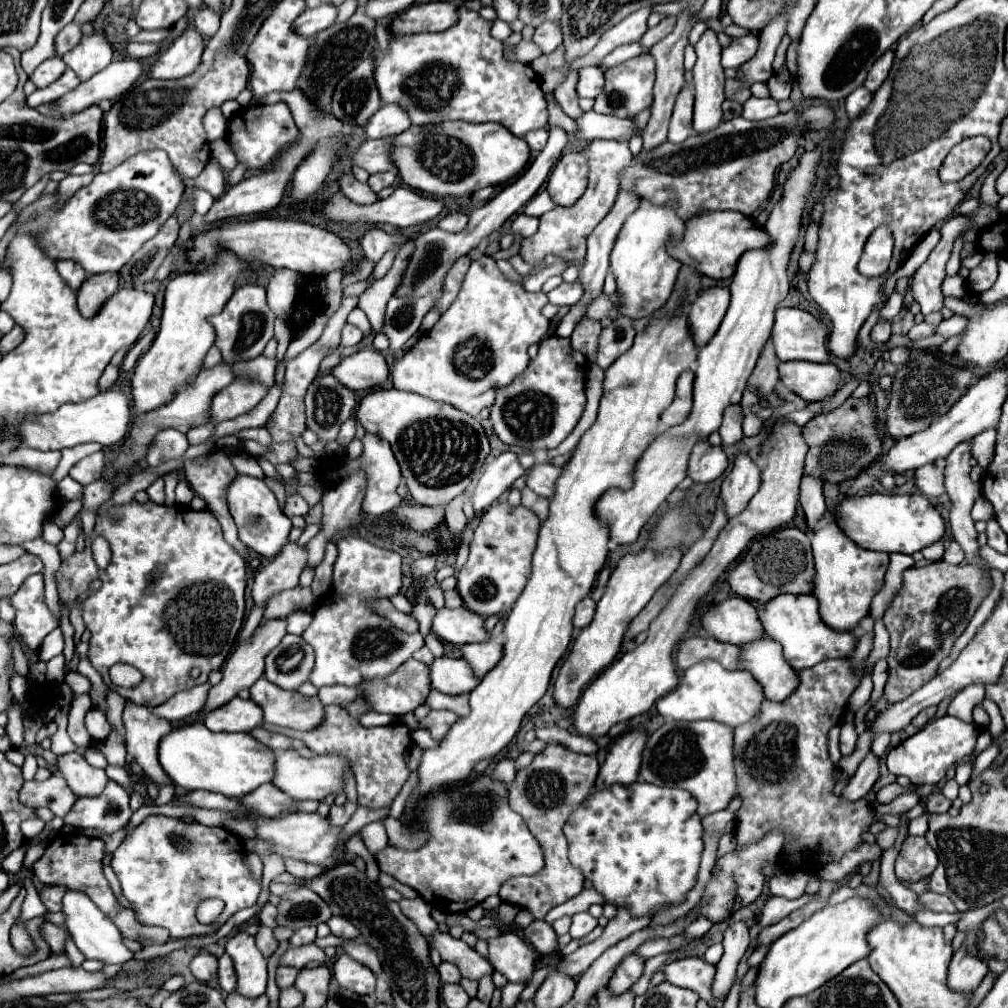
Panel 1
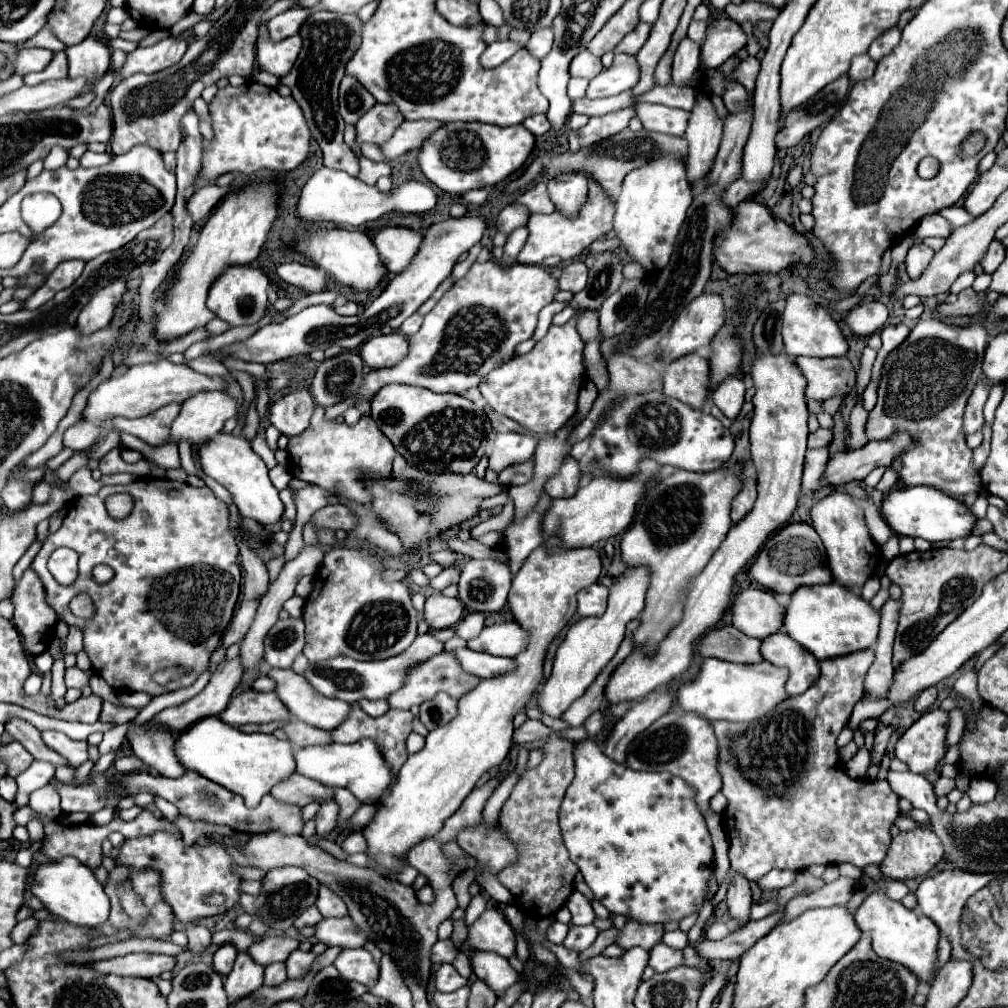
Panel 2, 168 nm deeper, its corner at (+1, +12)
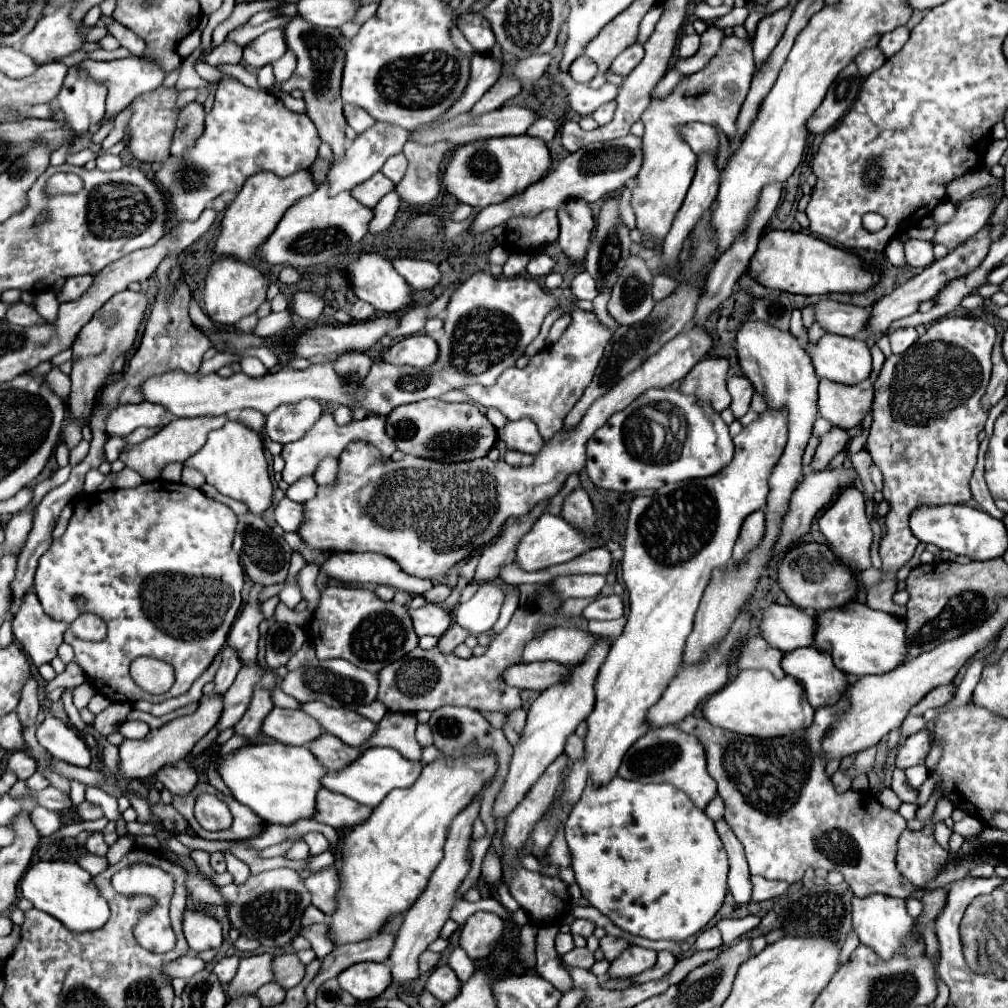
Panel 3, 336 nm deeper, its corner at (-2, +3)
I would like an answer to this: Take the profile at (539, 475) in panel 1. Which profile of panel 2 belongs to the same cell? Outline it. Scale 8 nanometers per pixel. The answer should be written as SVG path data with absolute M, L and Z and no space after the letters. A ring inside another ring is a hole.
M566 456L560 472L546 482L544 490L550 498L570 498L572 494L578 492L580 484L582 484L580 464L572 456Z

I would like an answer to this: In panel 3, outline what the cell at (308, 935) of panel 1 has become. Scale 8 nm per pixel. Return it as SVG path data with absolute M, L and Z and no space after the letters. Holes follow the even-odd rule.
M307 907L307 911L303 913L303 927L309 927L313 923L323 923L325 921L325 915L317 909L317 907Z

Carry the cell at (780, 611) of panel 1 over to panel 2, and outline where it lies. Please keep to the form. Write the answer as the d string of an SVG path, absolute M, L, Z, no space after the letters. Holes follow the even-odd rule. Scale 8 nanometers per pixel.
M832 582L824 586L804 586L792 594L792 602L786 606L784 628L786 632L818 660L846 656L858 650L872 648L876 644L880 626L880 612L862 596Z

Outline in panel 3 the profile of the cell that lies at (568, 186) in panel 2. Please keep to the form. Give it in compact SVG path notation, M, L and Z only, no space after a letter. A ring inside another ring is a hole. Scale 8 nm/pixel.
M569 199L563 207L557 211L559 217L559 247L567 257L573 261L583 261L593 229L593 215L591 207L583 199Z

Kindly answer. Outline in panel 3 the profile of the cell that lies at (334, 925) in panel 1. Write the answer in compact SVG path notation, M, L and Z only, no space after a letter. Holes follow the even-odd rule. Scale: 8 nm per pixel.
M327 867L319 873L313 873L305 879L307 889L313 895L313 905L317 909L321 909L327 917L331 917L335 913L337 901L335 901L335 893L339 889L339 881L337 881L337 873L333 867Z

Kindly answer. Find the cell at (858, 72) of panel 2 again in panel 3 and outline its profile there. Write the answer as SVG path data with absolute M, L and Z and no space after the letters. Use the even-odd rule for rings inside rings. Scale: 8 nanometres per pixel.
M877 47L875 49L865 49L865 51L859 53L855 63L859 67L859 73L863 77L867 77L867 75L871 75L875 69L879 69L885 63L885 57L883 57L883 53Z

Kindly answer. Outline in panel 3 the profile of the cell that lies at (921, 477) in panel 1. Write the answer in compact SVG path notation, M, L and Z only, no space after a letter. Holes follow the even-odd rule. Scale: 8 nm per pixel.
M943 317L935 323L931 323L927 327L927 333L921 335L905 353L901 355L891 355L889 359L885 359L883 363L883 369L875 381L875 405L873 405L873 423L869 427L869 437L867 437L867 451L871 455L871 459L879 465L879 469L883 471L883 497L889 501L889 513L885 517L885 535L881 539L881 547L879 547L879 553L881 553L881 561L883 561L883 571L887 571L885 579L881 583L877 583L875 587L871 587L867 591L867 605L871 609L879 609L879 611L885 611L885 613L891 613L891 615L897 615L897 617L905 617L907 609L905 607L899 607L893 603L893 593L895 593L895 573L913 557L915 553L915 547L919 545L919 541L915 539L915 535L911 533L909 529L909 515L915 507L927 503L927 505L945 505L945 503L969 503L971 501L971 491L969 491L969 479L971 479L971 473L975 469L975 463L977 463L977 451L979 451L979 439L977 435L983 431L985 427L985 419L987 419L987 411L981 409L979 401L987 389L987 383L989 383L989 377L991 377L991 351L993 351L993 343L995 343L995 329L993 325L989 325L987 321L983 319L977 319L977 317Z

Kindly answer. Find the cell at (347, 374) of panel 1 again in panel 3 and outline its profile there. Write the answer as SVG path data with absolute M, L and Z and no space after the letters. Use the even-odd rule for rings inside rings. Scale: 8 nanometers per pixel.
M417 333L399 339L383 353L383 361L391 365L411 365L411 367L429 367L437 359L437 343L433 337Z

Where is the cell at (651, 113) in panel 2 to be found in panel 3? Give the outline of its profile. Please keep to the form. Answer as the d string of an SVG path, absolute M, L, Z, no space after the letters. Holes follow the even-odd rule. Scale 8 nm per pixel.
M685 123L683 127L679 127L679 133L693 147L695 153L701 153L701 151L717 153L717 131L711 125Z

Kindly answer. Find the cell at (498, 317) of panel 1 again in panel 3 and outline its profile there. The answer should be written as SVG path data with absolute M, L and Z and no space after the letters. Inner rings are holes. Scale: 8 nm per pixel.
M475 273L465 283L461 283L447 305L447 315L443 321L443 335L437 339L439 357L431 367L413 369L413 367L393 367L389 363L373 363L369 375L363 381L363 397L359 395L359 403L351 403L351 409L365 409L367 413L387 415L393 407L423 401L423 399L437 399L451 389L463 389L473 383L481 383L485 387L495 385L499 375L513 367L515 361L525 353L527 345L539 335L541 323L549 311L557 307L557 297L545 293L545 289L527 277L493 277L489 273Z

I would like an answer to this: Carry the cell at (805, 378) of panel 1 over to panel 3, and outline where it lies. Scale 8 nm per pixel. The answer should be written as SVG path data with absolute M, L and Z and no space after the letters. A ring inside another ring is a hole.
M819 381L819 415L835 427L853 429L861 425L865 411L873 405L873 387L869 381L847 387L843 383Z

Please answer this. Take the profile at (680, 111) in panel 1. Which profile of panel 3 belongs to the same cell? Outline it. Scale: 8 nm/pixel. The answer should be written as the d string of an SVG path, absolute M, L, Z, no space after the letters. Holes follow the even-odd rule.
M685 35L679 41L679 49L677 49L677 59L689 59L691 55L695 55L695 51L699 49L699 35Z

